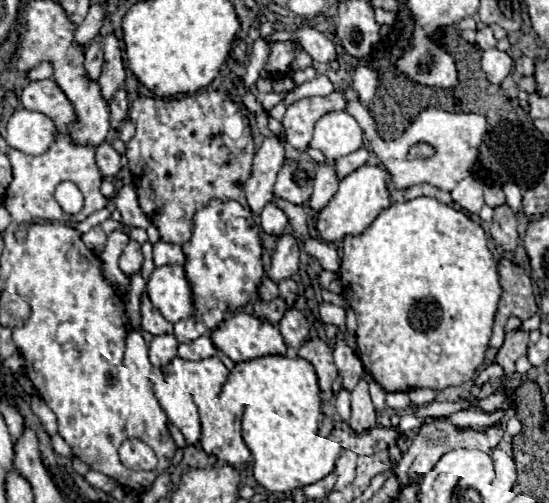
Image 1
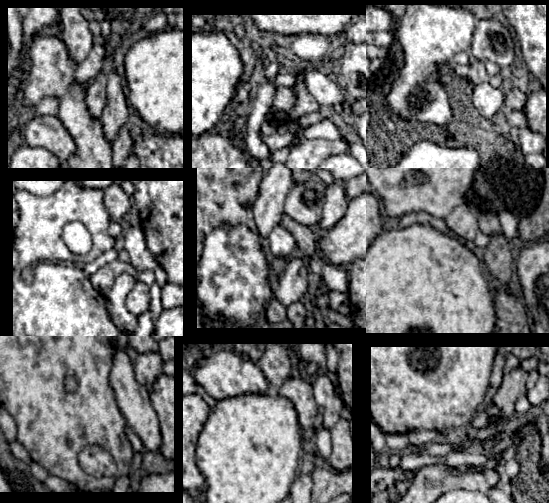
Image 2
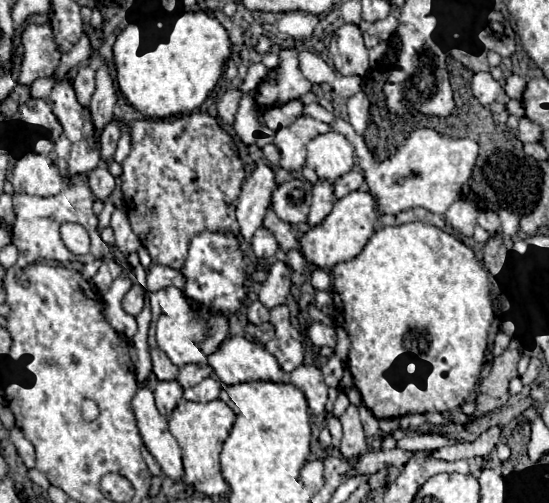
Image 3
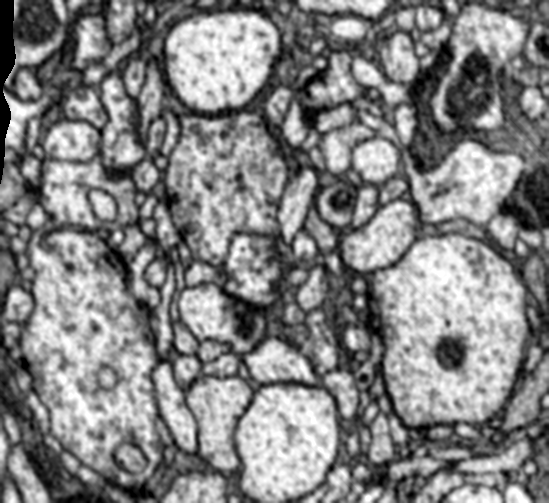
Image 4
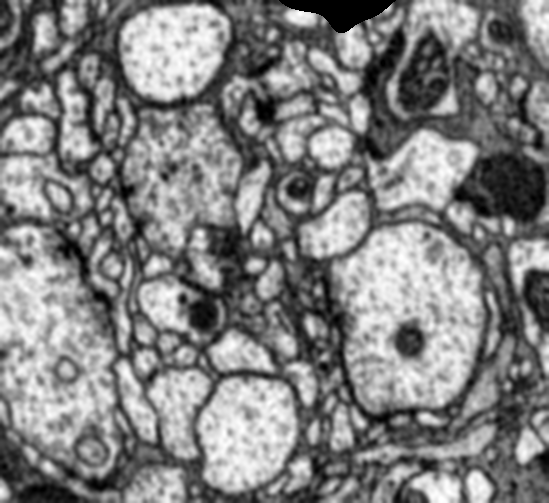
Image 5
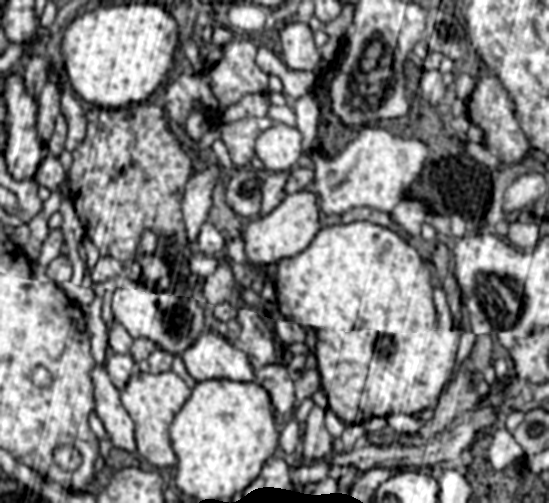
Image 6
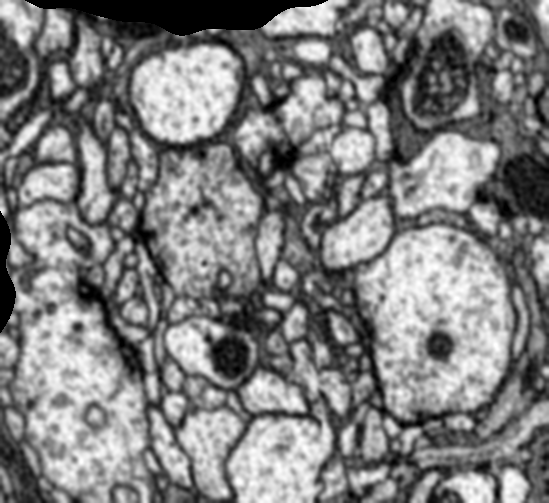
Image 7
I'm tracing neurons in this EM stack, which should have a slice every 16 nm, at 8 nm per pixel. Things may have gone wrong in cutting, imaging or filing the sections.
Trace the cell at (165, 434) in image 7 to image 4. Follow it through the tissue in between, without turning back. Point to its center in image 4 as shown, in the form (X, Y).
(172, 408)

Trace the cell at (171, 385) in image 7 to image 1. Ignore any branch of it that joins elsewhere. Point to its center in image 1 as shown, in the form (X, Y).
(151, 320)

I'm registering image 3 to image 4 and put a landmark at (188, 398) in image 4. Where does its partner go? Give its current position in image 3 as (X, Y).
(172, 425)

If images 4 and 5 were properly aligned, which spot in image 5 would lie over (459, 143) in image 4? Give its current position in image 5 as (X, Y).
(415, 130)

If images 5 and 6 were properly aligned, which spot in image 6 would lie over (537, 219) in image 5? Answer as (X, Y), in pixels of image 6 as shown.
(485, 219)

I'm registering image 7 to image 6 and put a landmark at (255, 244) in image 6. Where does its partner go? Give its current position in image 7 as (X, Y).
(331, 249)

